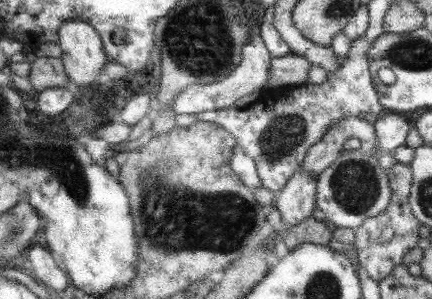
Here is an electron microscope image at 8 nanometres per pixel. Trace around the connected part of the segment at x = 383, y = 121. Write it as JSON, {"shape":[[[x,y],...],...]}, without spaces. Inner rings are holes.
{"shape":[[[384,112],[372,124],[376,131],[378,146],[390,153],[406,141],[411,121],[403,119],[395,112]]]}

